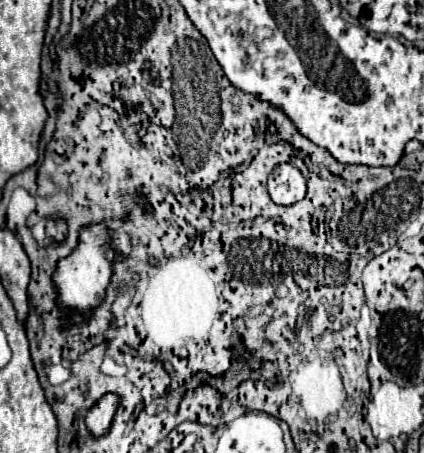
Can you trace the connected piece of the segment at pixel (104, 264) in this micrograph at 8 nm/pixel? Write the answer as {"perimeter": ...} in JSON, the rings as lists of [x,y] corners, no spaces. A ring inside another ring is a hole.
{"perimeter":[[[91,226],[81,232],[81,244],[73,250],[71,256],[59,262],[53,274],[53,282],[59,288],[61,306],[87,312],[103,300],[105,288],[111,278],[111,260],[107,252],[109,252],[109,232],[105,230],[105,226]]]}

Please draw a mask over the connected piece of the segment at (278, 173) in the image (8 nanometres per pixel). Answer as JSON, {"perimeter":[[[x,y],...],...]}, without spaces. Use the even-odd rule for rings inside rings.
{"perimeter":[[[279,164],[269,174],[269,194],[279,206],[291,206],[305,198],[307,186],[303,174],[291,164]]]}

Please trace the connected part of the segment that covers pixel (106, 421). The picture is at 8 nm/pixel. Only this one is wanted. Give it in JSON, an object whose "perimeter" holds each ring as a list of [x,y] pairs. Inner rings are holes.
{"perimeter":[[[107,393],[87,412],[87,428],[93,436],[101,436],[109,430],[113,414],[117,410],[117,396],[114,393]]]}

